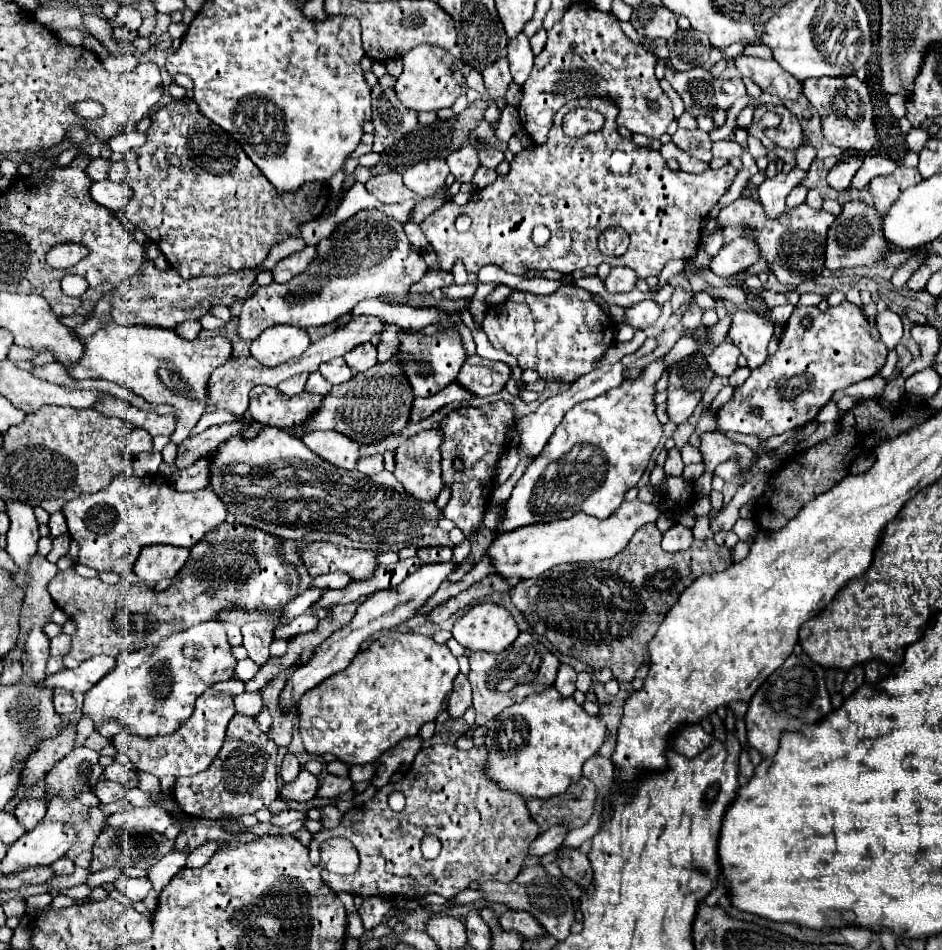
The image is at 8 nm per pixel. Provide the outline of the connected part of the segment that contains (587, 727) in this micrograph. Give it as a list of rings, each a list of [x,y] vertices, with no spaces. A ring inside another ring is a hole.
[[[548,688],[540,694],[532,694],[524,698],[524,702],[516,706],[508,706],[508,710],[502,710],[498,718],[494,718],[492,726],[486,732],[486,750],[488,750],[488,762],[484,766],[484,774],[490,782],[500,784],[502,790],[520,794],[524,800],[540,798],[548,800],[556,794],[562,794],[572,782],[582,778],[582,766],[588,758],[592,758],[606,734],[606,724],[600,716],[588,716],[582,706],[574,702],[574,698],[562,698],[556,688]]]

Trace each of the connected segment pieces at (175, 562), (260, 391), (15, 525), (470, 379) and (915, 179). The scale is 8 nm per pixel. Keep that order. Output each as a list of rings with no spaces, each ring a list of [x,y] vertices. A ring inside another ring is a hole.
[[[164,544],[146,546],[136,562],[136,574],[140,580],[156,584],[164,578],[174,578],[176,572],[188,560],[190,550]]]
[[[254,386],[250,394],[248,414],[264,426],[290,430],[294,426],[300,426],[310,414],[314,414],[320,402],[322,396],[318,394],[302,392],[296,396],[286,396],[272,386]]]
[[[6,502],[6,514],[10,518],[10,530],[6,534],[6,538],[8,538],[6,552],[20,566],[20,574],[12,574],[12,582],[18,588],[26,590],[28,560],[36,552],[36,544],[40,538],[38,522],[36,522],[32,506],[24,506],[24,502]]]
[[[470,356],[466,358],[460,374],[458,374],[458,382],[468,388],[472,394],[476,396],[490,396],[500,392],[506,382],[510,380],[512,368],[504,362],[490,362],[484,360],[480,356]]]
[[[896,168],[892,174],[876,176],[870,180],[868,188],[872,194],[872,204],[880,214],[886,214],[896,198],[910,186],[916,186],[922,180],[918,168]]]

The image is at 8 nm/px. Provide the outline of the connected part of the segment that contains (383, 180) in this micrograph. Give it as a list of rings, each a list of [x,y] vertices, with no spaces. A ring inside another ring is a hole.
[[[386,172],[386,174],[378,174],[372,180],[366,182],[366,190],[376,196],[382,204],[394,204],[394,202],[402,202],[412,196],[412,190],[408,190],[402,182],[402,174],[398,172]]]

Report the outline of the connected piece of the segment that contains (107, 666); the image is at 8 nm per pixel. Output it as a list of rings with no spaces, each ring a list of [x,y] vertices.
[[[94,656],[88,662],[82,662],[74,670],[60,670],[44,680],[50,688],[64,688],[68,692],[82,692],[86,694],[98,680],[102,680],[116,664],[116,658],[112,656]]]

